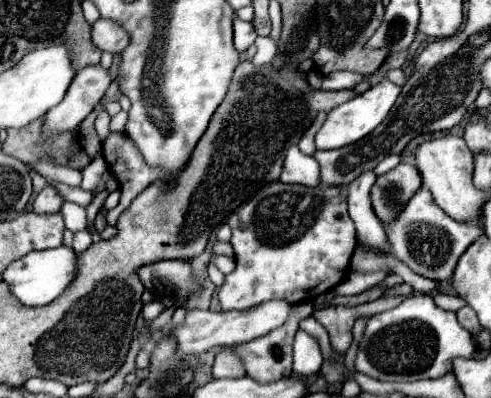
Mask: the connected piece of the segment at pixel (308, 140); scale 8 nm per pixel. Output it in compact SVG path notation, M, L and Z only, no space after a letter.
M321 112L321 116L317 116L315 118L315 122L309 126L309 130L303 134L303 138L301 138L301 142L299 142L299 148L301 148L301 152L305 152L305 154L311 154L313 156L313 152L317 150L315 148L315 134L319 132L319 128L323 126L323 122L325 122L325 112Z

